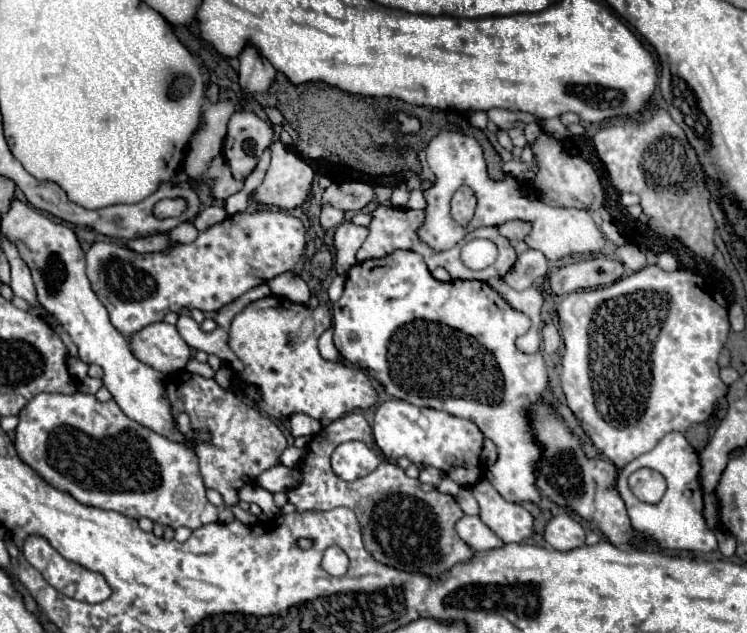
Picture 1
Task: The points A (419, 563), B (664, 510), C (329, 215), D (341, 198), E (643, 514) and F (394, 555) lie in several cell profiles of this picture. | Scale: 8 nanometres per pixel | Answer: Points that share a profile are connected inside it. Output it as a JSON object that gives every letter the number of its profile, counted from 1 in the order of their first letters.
{"A":1,"B":2,"C":3,"D":4,"E":2,"F":1}

